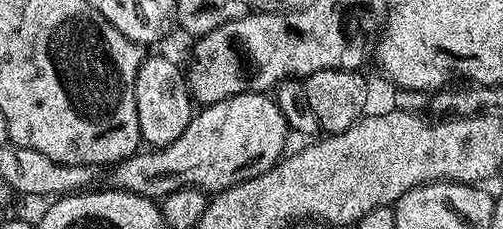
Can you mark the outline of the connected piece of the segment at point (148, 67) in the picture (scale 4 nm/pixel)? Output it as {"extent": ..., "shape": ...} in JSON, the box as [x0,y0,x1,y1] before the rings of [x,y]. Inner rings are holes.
{"extent":[134,54,192,148],"shape":[[[162,54],[143,57],[134,85],[134,95],[142,141],[147,147],[161,148],[172,144],[188,128],[192,117],[192,99],[186,89],[183,67],[178,67],[172,59]]]}

